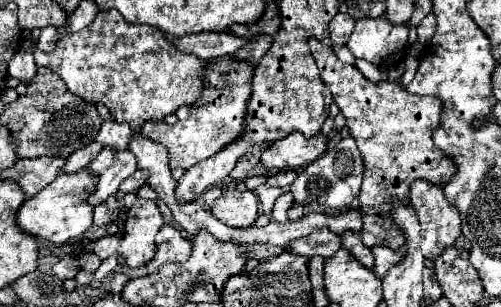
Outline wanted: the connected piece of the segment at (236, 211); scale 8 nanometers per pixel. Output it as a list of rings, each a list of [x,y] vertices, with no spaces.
[[[227,189],[211,205],[211,213],[231,227],[251,227],[259,217],[259,199],[249,189]]]

